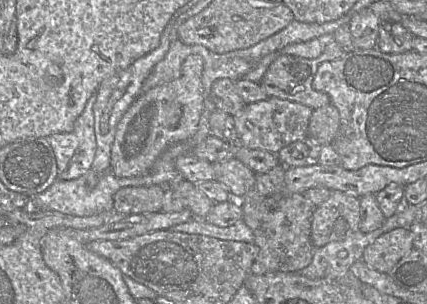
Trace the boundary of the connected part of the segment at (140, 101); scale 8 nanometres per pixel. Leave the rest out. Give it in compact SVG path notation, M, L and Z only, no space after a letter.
M191 54L183 61L181 75L177 79L140 94L131 104L116 127L111 147L110 171L116 177L135 177L148 173L168 146L186 141L195 134L204 106L208 108L209 115L214 111L215 106L202 85L202 72L203 58L198 54Z

